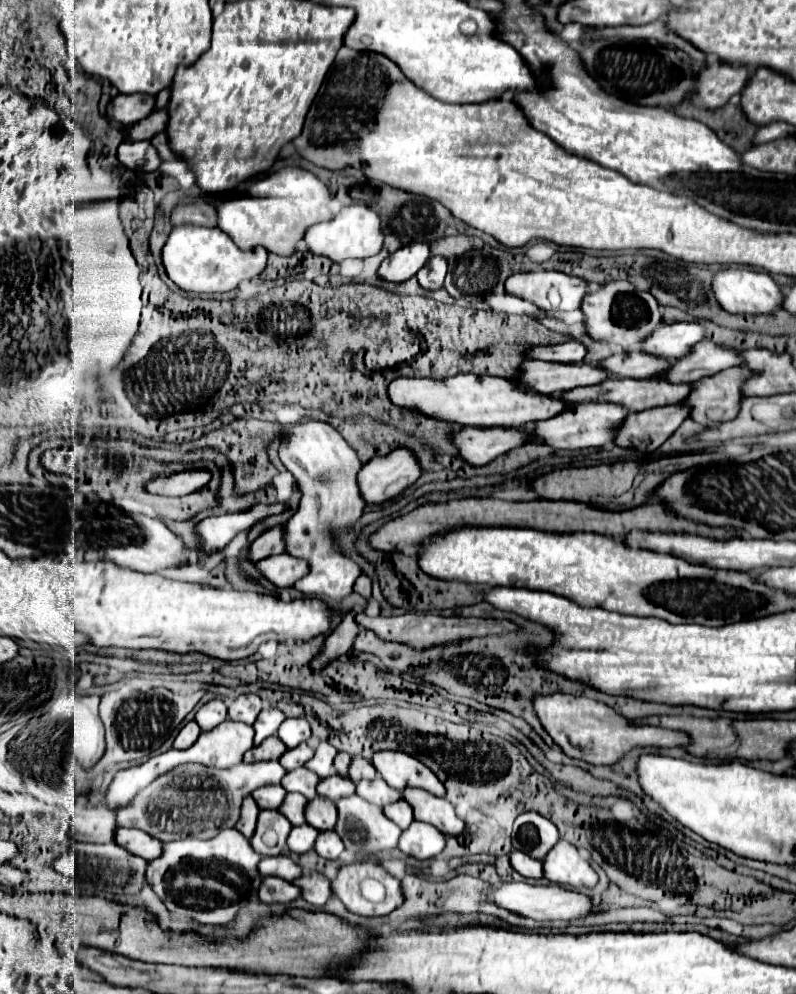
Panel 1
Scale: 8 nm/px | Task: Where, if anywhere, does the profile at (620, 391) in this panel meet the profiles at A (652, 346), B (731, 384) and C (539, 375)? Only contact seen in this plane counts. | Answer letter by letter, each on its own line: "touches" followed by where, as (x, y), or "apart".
A: apart
B: touches (689, 393)
C: touches (600, 382)

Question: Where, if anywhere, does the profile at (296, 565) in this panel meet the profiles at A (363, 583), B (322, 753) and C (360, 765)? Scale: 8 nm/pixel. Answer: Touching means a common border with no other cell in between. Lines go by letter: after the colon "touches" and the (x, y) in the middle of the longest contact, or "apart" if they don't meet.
A: apart
B: apart
C: apart

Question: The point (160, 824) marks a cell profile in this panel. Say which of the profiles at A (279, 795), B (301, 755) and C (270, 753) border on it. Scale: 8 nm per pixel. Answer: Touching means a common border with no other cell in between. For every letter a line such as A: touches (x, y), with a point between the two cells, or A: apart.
A: touches (264, 785)
B: touches (282, 766)
C: touches (261, 760)

